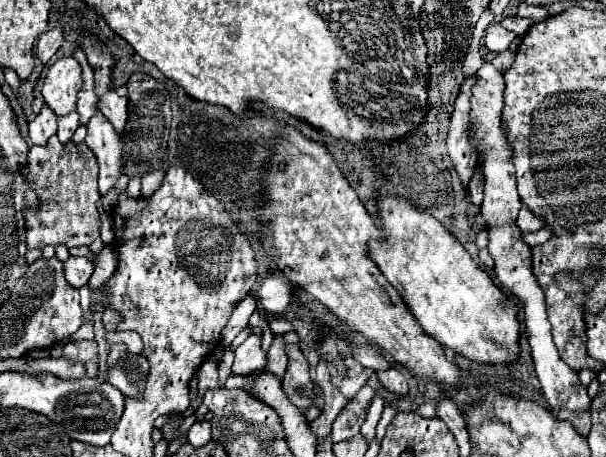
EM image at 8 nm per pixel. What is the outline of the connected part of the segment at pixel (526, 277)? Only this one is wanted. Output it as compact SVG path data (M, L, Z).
M484 63L478 69L478 79L472 85L472 131L474 131L474 147L478 153L484 153L484 203L482 213L486 219L486 227L490 229L490 243L488 253L494 259L494 271L498 281L512 291L524 305L524 319L526 319L526 331L528 341L532 347L532 359L536 365L536 375L540 379L542 393L546 397L546 403L552 411L568 409L568 411L588 411L590 409L590 397L586 393L586 387L578 381L578 375L574 369L570 369L558 355L556 345L552 343L550 335L550 323L546 317L546 305L544 305L544 293L538 287L532 271L530 271L530 247L520 239L520 229L516 227L516 215L522 207L518 191L516 191L516 177L514 167L510 163L512 149L506 143L504 131L500 127L500 113L504 107L504 77L500 71L492 67L492 63Z

